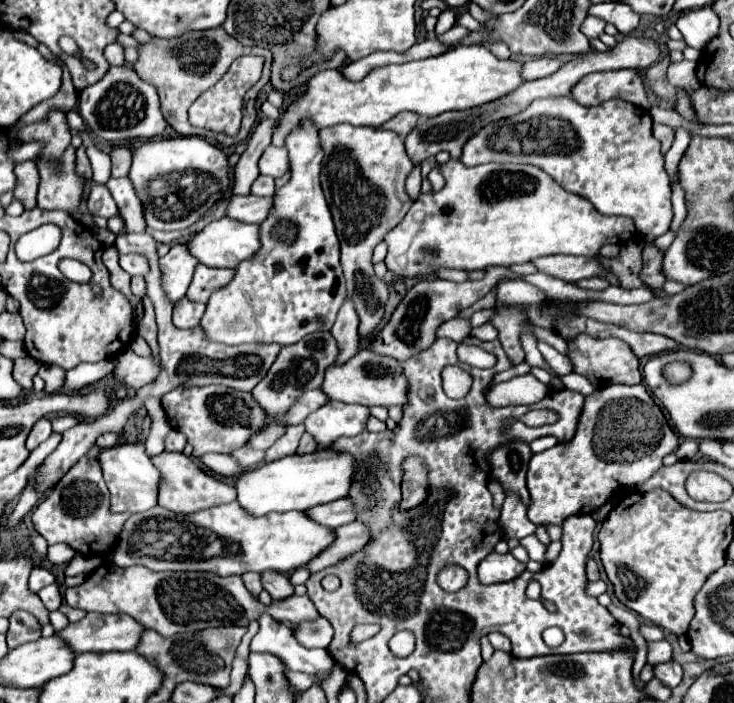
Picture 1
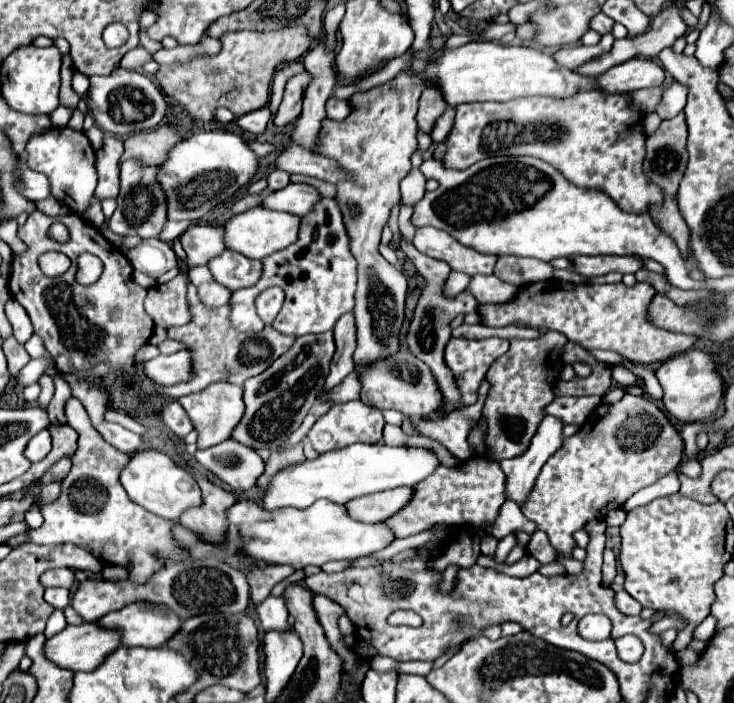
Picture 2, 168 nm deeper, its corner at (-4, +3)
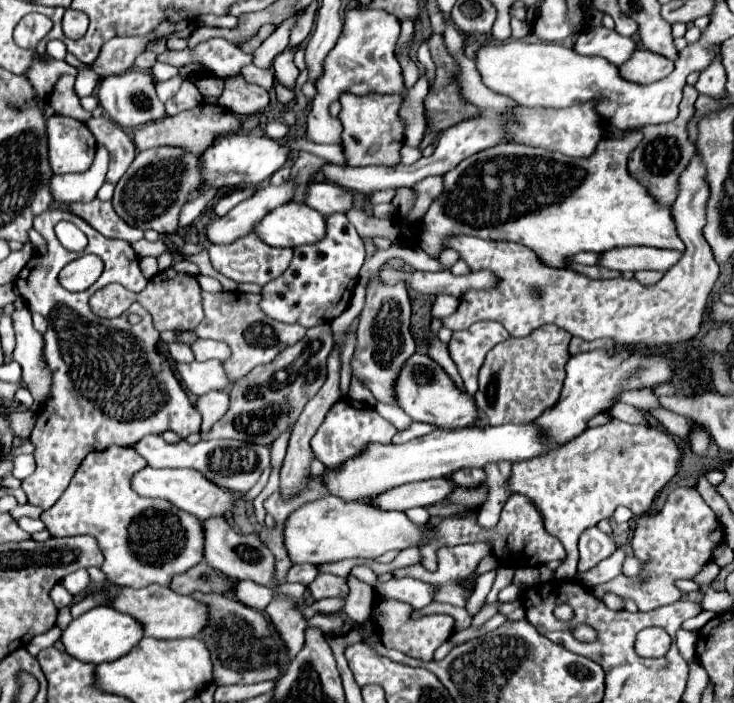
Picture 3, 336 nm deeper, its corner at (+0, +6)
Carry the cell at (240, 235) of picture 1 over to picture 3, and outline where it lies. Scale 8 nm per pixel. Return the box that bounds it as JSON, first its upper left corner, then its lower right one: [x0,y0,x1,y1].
[253,202,325,248]

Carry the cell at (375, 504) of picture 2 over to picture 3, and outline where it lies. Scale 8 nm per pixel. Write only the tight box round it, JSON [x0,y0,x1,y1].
[371,478,455,512]

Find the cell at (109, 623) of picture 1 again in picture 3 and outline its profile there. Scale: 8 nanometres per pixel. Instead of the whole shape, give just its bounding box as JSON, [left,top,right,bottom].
[111,584,207,640]

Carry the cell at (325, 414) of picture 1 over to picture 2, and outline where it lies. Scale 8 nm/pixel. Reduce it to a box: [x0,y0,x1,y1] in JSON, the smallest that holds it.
[307,401,385,453]

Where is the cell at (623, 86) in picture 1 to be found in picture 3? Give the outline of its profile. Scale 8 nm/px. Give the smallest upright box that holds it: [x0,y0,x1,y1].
[619,48,673,84]

